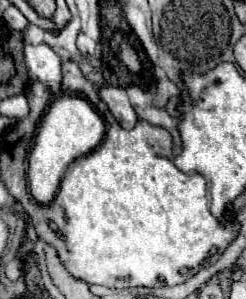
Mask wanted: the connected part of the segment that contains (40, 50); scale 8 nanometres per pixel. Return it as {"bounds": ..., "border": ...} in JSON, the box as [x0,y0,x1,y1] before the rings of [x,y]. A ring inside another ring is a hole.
{"bounds":[25,44,61,92],"border":[[[47,44],[27,46],[25,48],[25,64],[27,64],[31,80],[47,82],[53,92],[59,92],[61,60]]]}

